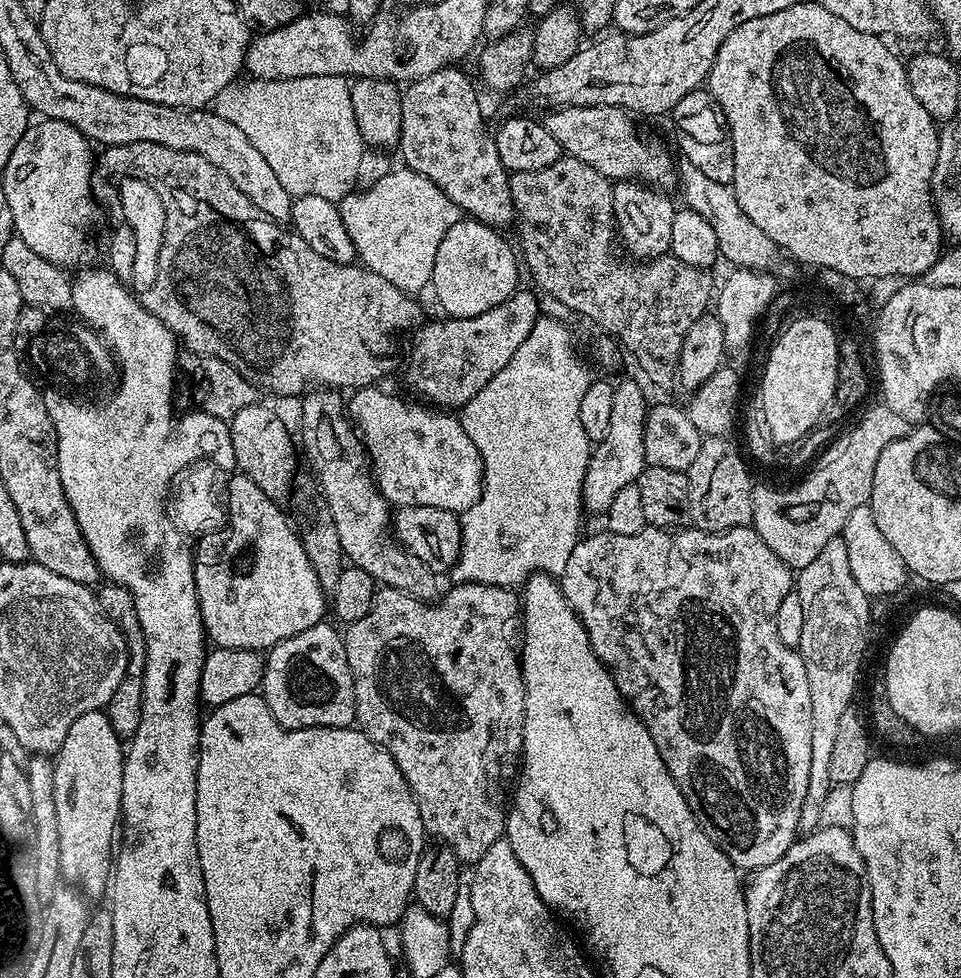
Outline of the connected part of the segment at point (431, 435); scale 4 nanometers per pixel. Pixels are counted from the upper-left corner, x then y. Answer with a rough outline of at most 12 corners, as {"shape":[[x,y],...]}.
{"shape":[[355,389],[347,415],[396,508],[459,514],[482,458],[455,415]]}

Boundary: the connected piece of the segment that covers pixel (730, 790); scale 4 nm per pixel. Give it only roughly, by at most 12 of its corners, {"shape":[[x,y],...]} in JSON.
{"shape":[[751,526],[558,583],[737,869],[798,839],[810,678]]}

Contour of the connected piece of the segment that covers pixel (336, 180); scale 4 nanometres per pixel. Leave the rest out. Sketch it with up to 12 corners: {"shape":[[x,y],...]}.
{"shape":[[342,76],[245,81],[214,110],[288,193],[352,195],[366,145]]}

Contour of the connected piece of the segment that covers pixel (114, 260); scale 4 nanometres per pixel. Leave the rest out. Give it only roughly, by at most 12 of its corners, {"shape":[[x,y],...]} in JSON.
{"shape":[[104,172],[108,260],[150,312],[160,198],[132,174]]}

